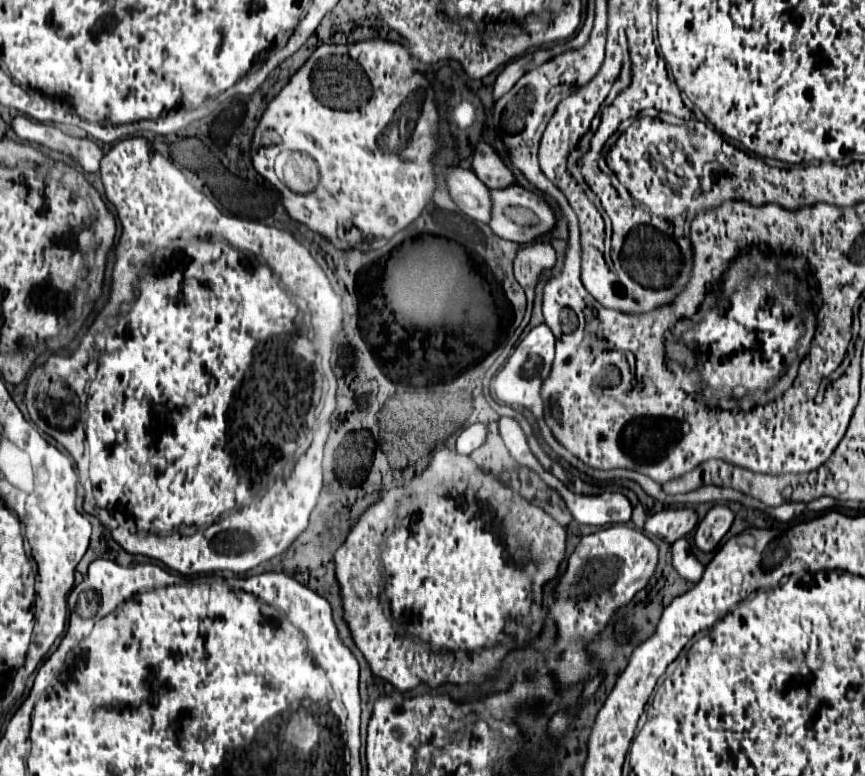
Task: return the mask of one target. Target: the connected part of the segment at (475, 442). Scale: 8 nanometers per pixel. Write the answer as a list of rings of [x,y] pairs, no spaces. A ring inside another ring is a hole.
[[[474,423],[470,427],[466,427],[458,441],[456,441],[456,449],[458,453],[472,453],[474,449],[478,449],[480,445],[484,445],[486,441],[486,435],[488,435],[488,427],[484,423]]]

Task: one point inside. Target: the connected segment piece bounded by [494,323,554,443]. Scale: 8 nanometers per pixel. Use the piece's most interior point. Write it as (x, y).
(518, 384)

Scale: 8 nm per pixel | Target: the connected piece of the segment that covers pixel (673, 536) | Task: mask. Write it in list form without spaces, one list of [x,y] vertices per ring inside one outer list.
[[[692,507],[682,509],[664,509],[646,519],[644,531],[660,537],[666,543],[674,543],[676,539],[690,533],[698,523],[698,515]]]

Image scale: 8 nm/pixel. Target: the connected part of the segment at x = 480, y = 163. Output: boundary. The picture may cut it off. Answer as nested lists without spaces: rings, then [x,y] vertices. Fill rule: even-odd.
[[[484,141],[476,145],[476,151],[472,155],[472,169],[474,169],[476,177],[490,189],[498,189],[498,187],[504,189],[506,185],[516,183],[514,173],[506,167],[506,163],[500,159],[500,155]]]

